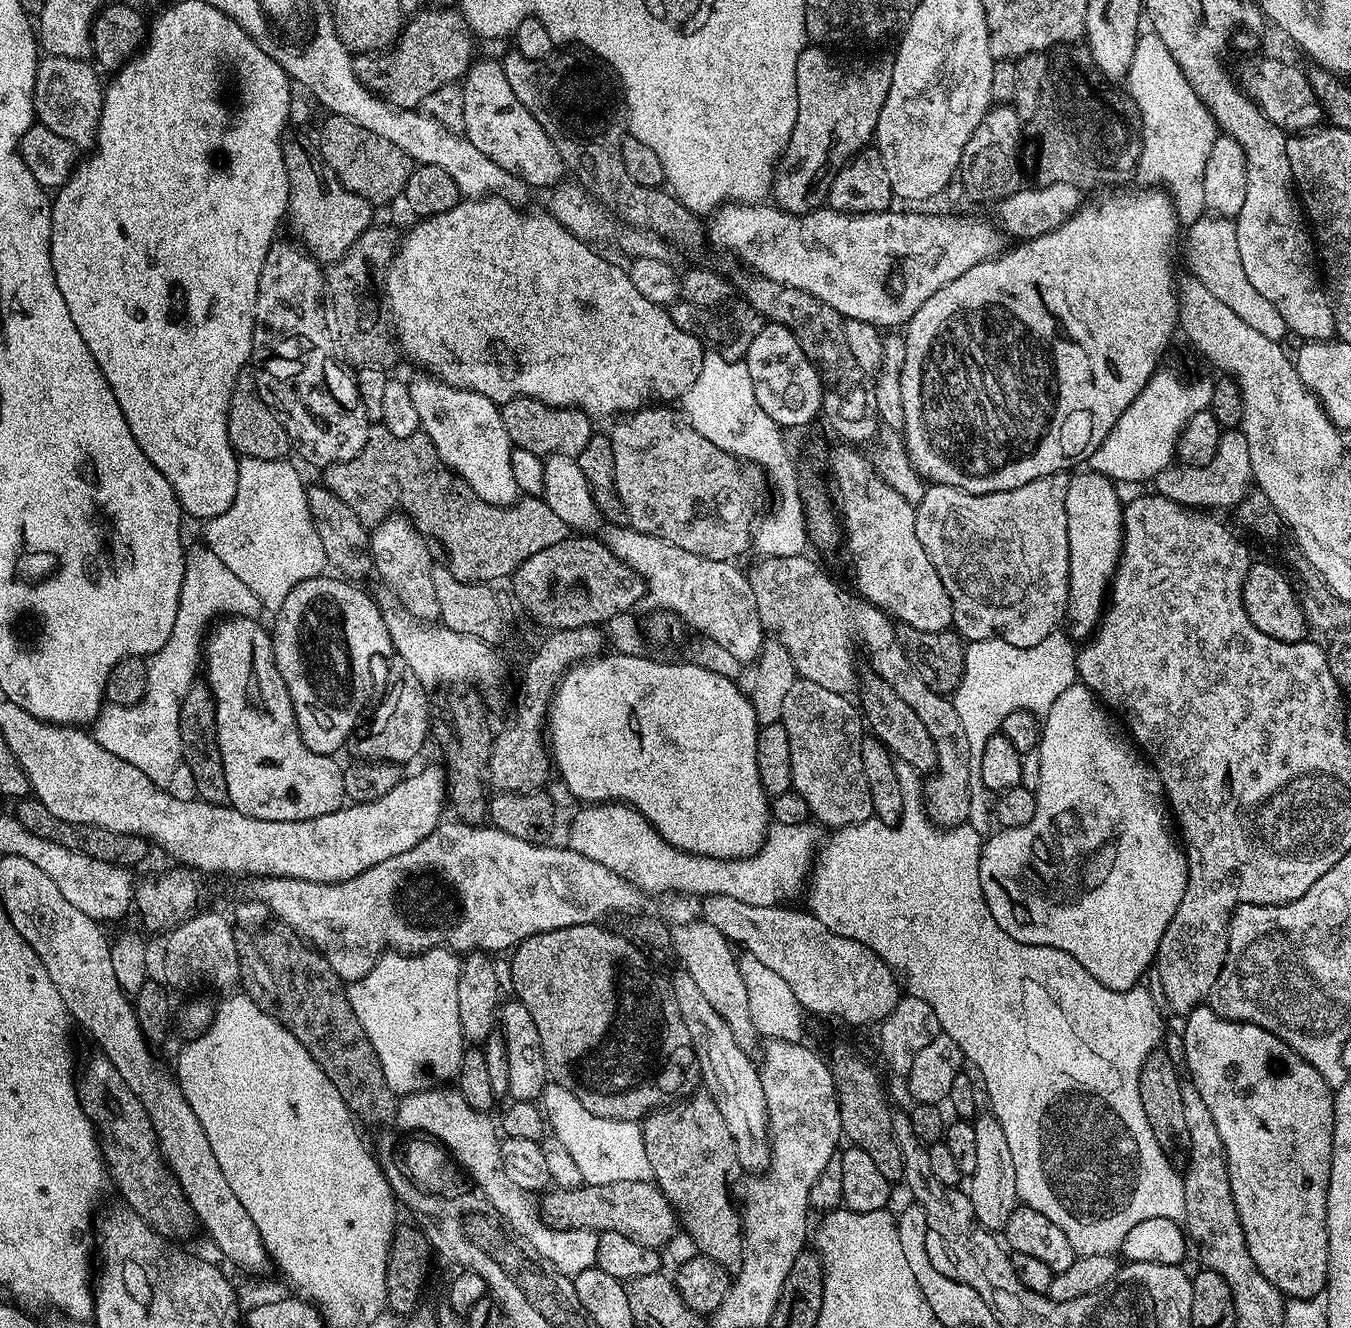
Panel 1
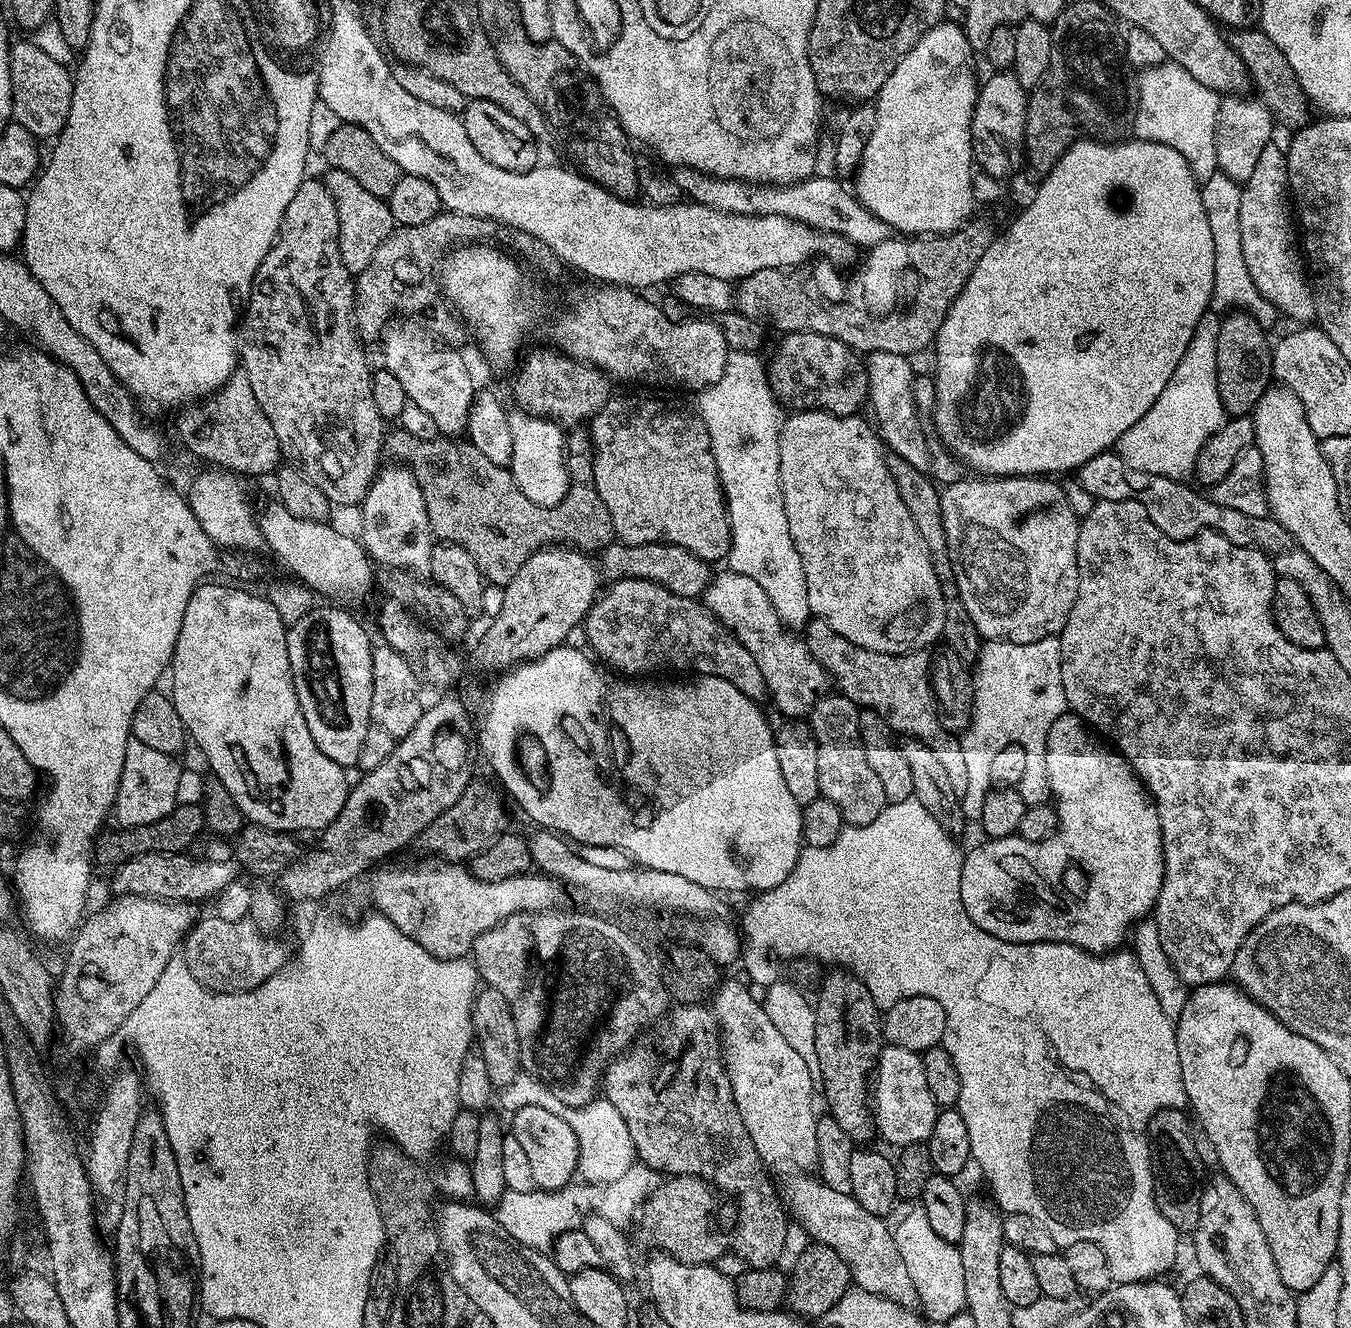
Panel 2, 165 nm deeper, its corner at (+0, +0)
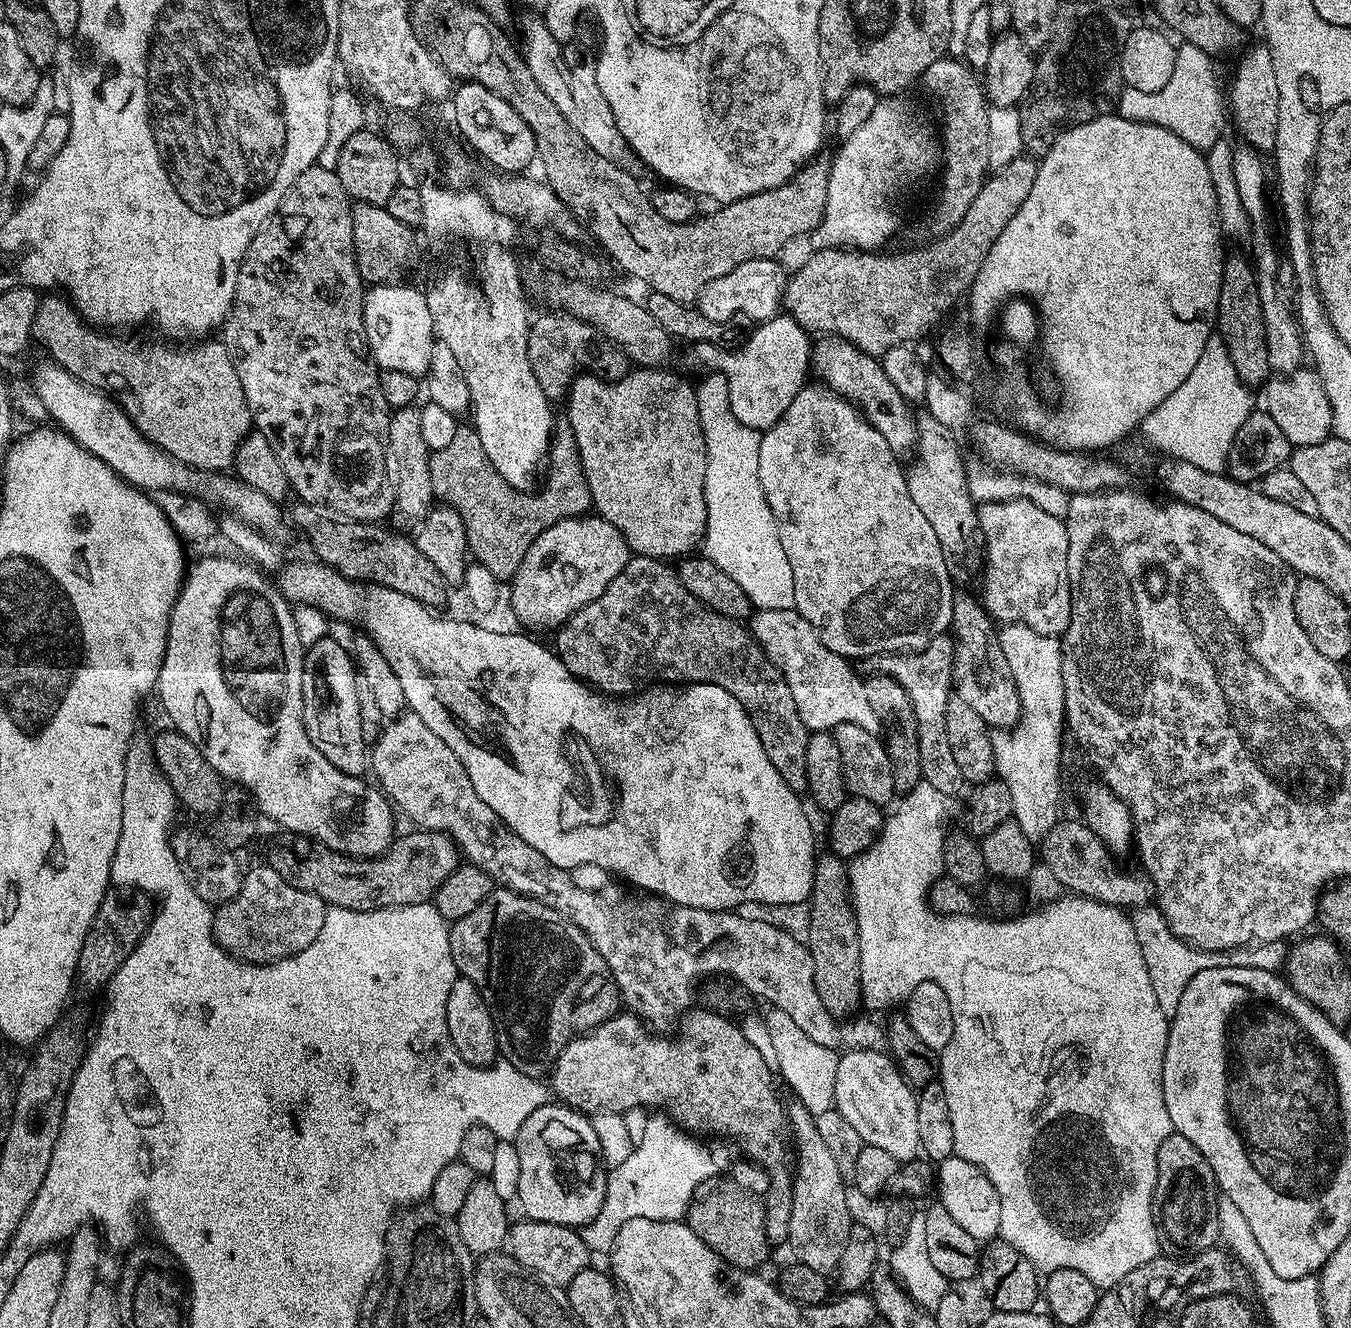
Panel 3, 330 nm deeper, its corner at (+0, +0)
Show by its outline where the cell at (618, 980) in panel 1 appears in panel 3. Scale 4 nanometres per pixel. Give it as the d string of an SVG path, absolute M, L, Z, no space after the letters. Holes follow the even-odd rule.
M507 886L497 887L485 900L478 902L478 906L474 906L474 910L470 910L470 914L466 914L466 918L457 920L451 925L450 954L454 954L457 973L470 978L470 982L474 982L474 986L478 986L482 998L488 1004L489 1010L492 1011L492 1018L496 1023L496 1046L499 1055L527 1076L543 1077L549 1071L556 1056L572 1039L588 1032L591 1028L597 1028L602 1022L606 1022L612 1016L617 1015L622 1008L622 997L619 988L616 986L616 980L612 976L612 971L606 966L602 954L598 954L598 950L592 945L588 935L550 906L546 906L537 900L531 900L530 897L522 895L521 892L513 892Z

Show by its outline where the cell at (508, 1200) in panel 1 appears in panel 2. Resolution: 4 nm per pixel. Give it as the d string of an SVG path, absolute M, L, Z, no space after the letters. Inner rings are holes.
M636 1162L630 1170L626 1170L626 1174L622 1174L622 1178L618 1178L615 1182L605 1184L573 1182L564 1188L559 1188L557 1192L537 1190L518 1194L507 1191L495 1204L494 1215L496 1221L506 1230L506 1234L510 1234L518 1242L531 1248L548 1250L563 1232L571 1232L581 1223L582 1214L594 1213L606 1218L606 1222L610 1222L615 1228L627 1229L627 1224L637 1219L644 1203L657 1187L656 1169Z

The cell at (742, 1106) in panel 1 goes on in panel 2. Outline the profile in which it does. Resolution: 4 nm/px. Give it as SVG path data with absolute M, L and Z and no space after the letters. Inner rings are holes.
M800 1174L795 1177L796 1184L782 1188L791 1219L804 1227L809 1241L830 1246L830 1250L839 1254L850 1270L855 1287L893 1300L906 1309L915 1309L918 1301L914 1282L906 1271L906 1262L902 1262L902 1254L898 1254L896 1237L890 1224L887 1224L889 1221L858 1206L851 1194L838 1194L838 1190L830 1190L830 1186L823 1184L822 1180L812 1178Z

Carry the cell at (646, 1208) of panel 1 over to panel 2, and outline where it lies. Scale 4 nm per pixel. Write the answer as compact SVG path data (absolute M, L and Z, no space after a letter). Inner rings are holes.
M672 1176L654 1189L644 1203L638 1216L640 1224L640 1240L650 1247L656 1248L657 1253L673 1256L683 1264L711 1264L717 1263L716 1259L724 1251L731 1249L736 1234L736 1205L731 1199L725 1198L711 1183L697 1176Z

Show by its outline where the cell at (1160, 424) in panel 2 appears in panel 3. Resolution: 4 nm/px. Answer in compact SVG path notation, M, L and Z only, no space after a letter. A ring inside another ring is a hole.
M1214 334L1206 342L1206 350L1202 350L1198 366L1190 370L1190 378L1144 419L1142 433L1165 457L1194 462L1194 466L1202 466L1202 470L1224 472L1230 446L1234 446L1242 422L1254 411L1252 392L1238 374L1224 339Z

